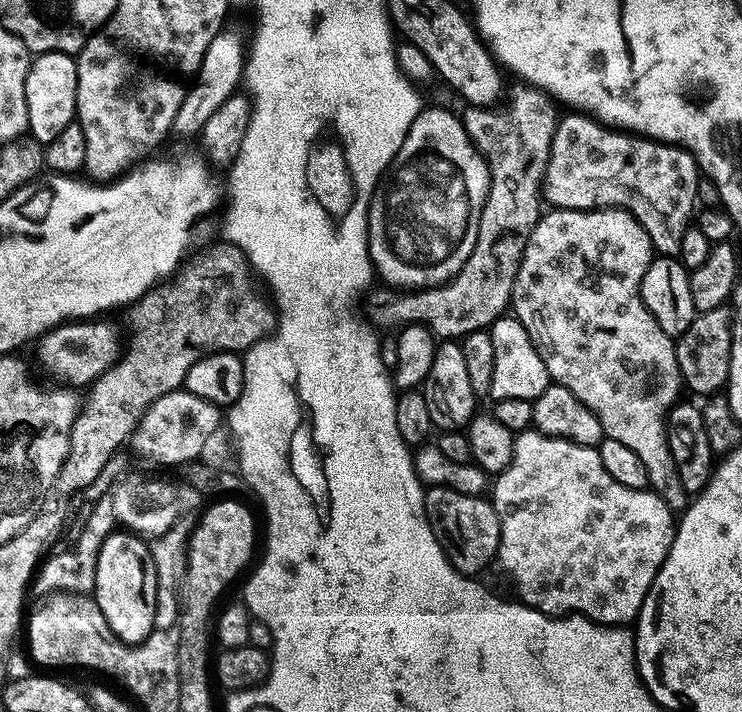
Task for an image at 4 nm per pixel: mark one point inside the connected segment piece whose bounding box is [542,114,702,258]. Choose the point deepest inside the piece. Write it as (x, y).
(592, 166)

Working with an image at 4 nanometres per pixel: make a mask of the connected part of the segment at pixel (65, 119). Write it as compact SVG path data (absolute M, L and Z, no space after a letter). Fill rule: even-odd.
M41 52L33 59L26 74L26 110L28 132L37 145L54 142L66 126L76 120L78 70L76 56L67 52ZM33 136L33 137L32 137Z

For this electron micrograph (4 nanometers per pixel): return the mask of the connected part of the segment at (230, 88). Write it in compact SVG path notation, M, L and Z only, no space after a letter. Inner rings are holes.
M221 30L210 42L206 54L202 58L202 66L194 77L194 83L189 87L188 93L184 96L182 106L178 106L178 114L174 114L173 129L184 136L203 133L210 114L222 106L241 87L244 66L246 63L246 42L236 32Z

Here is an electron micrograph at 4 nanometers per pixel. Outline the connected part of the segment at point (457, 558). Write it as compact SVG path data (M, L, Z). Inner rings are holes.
M429 487L424 494L424 509L438 542L448 555L448 561L462 575L475 577L480 574L476 572L482 571L491 560L493 563L497 559L500 551L500 516L487 499L458 494L449 488ZM453 494L454 500L452 500Z

